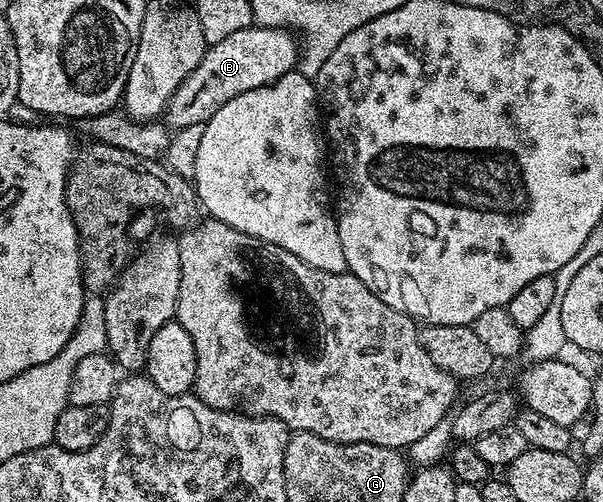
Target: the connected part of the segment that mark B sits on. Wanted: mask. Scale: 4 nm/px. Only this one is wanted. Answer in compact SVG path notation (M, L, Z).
M251 25L229 34L224 41L208 47L201 63L185 78L185 82L170 96L163 120L174 129L206 124L209 118L246 90L273 84L298 65L299 44L296 37L284 28Z

